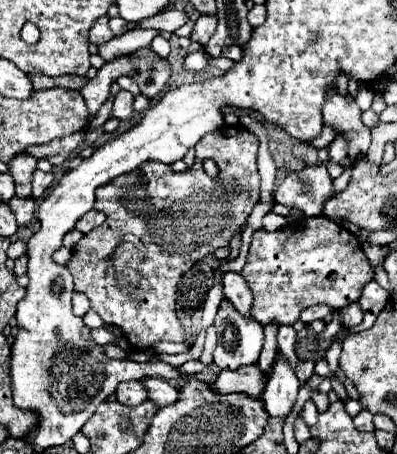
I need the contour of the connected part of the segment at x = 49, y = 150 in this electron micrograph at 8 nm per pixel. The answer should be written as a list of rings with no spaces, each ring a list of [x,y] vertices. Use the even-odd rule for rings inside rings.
[[[73,134],[73,136],[65,136],[65,138],[57,138],[49,144],[39,144],[39,146],[29,146],[27,150],[23,150],[21,154],[29,154],[35,158],[45,158],[49,160],[53,166],[63,164],[71,152],[75,152],[75,148],[79,146],[79,142],[83,140],[81,134]]]

